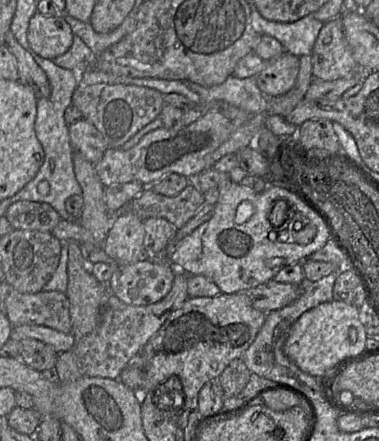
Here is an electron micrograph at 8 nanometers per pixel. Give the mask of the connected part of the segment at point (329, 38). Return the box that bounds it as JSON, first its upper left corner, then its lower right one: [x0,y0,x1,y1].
[312,17,357,81]

